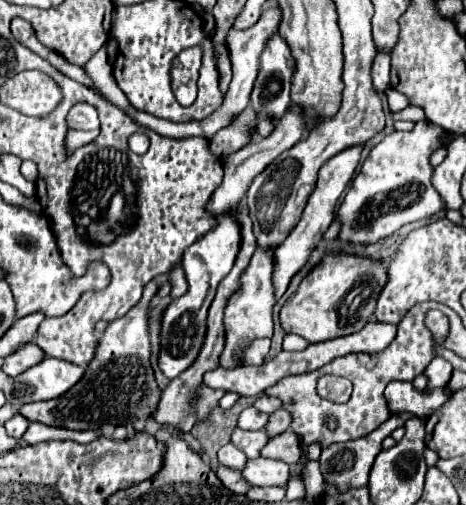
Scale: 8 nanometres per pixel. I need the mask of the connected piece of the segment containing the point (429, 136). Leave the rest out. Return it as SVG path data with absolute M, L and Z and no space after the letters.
M420 120L412 132L394 130L370 150L370 156L364 160L360 174L354 178L352 188L340 204L338 218L342 220L342 230L338 236L342 240L358 244L378 242L400 230L404 224L430 218L446 208L442 196L432 186L434 168L430 164L432 152L440 148L442 134L442 128Z

